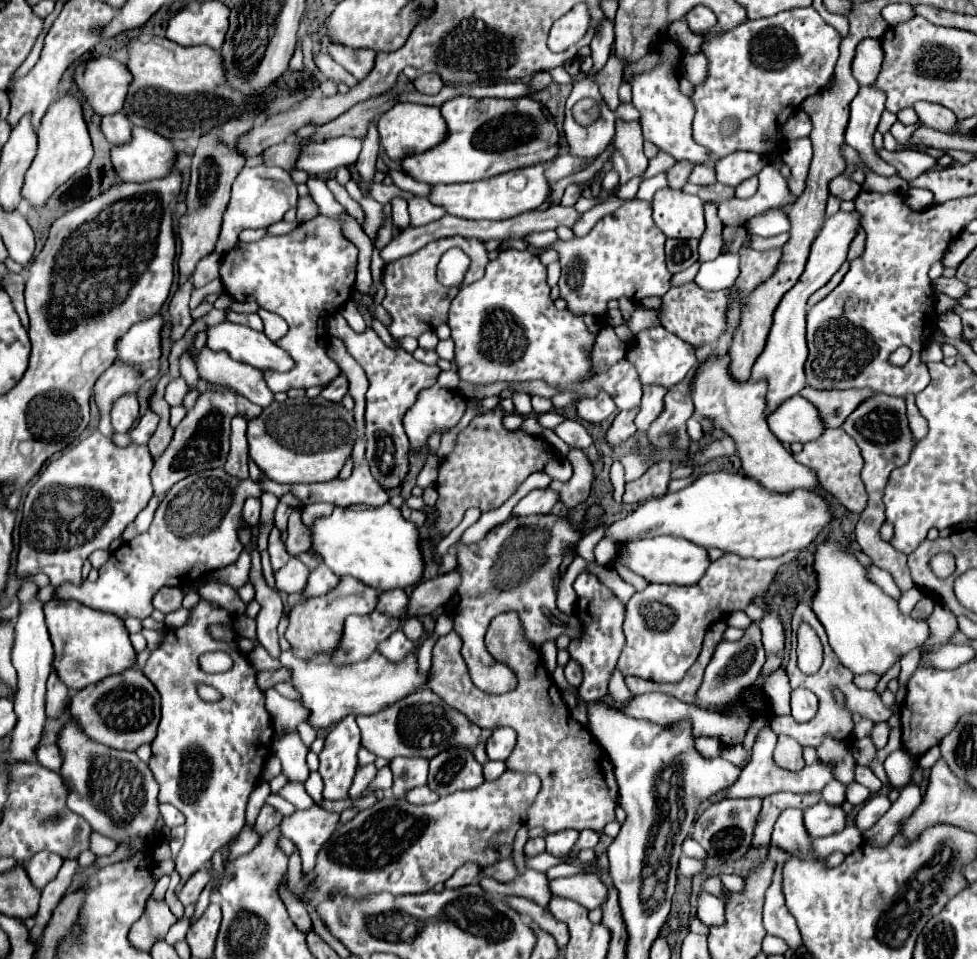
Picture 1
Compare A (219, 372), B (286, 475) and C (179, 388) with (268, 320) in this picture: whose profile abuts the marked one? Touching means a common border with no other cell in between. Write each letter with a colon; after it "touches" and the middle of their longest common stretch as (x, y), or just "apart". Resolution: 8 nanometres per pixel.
A: apart
B: apart
C: apart

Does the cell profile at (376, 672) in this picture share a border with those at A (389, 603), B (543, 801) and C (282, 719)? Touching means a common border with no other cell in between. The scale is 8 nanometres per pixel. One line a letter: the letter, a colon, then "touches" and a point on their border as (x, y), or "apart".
A: apart
B: touches (429, 678)
C: touches (307, 708)

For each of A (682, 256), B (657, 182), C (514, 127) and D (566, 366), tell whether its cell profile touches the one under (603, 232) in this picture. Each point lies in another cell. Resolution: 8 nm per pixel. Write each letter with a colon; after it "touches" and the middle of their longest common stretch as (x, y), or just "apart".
A: touches (665, 258)
B: touches (642, 200)
C: apart
D: touches (572, 313)

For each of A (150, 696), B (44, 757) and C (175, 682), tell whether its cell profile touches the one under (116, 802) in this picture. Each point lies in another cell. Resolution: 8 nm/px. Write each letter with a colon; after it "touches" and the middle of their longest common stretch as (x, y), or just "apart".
A: touches (96, 740)
B: touches (60, 755)
C: touches (156, 781)

